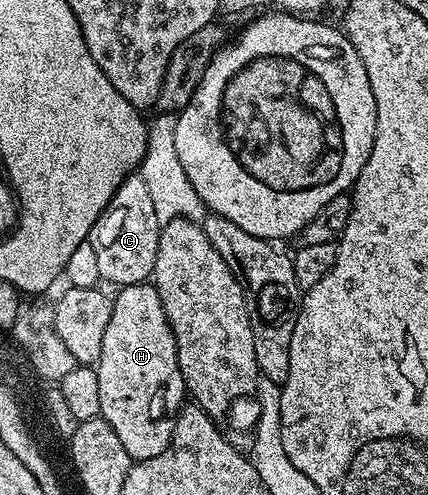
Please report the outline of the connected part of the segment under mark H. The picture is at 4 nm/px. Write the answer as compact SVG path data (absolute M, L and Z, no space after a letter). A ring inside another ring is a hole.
M148 282L129 284L121 287L116 301L111 301L112 313L108 319L100 349L104 351L104 368L95 365L98 374L98 398L100 399L100 416L118 434L118 442L132 456L133 461L141 462L162 455L164 440L159 440L151 421L148 421L148 400L152 400L152 392L156 392L156 384L160 380L172 380L172 340L168 340L168 332L164 332L164 320L160 320L160 310L156 308L156 296L148 292ZM108 372L112 372L112 384L104 384L108 380Z

